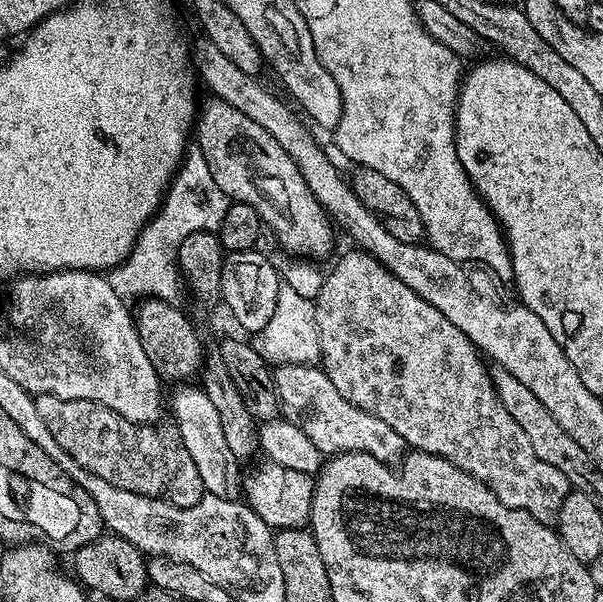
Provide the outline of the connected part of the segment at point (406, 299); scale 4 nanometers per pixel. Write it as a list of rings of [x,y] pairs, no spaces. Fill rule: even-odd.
[[[359,248],[352,249],[334,264],[333,271],[328,271],[324,275],[322,288],[319,289],[319,294],[315,299],[317,303],[315,316],[319,324],[319,344],[321,345],[319,365],[331,380],[331,384],[335,384],[339,396],[343,396],[343,400],[363,408],[363,412],[371,412],[371,416],[379,416],[379,420],[383,420],[383,424],[395,428],[395,432],[399,432],[406,447],[422,450],[435,456],[443,456],[443,460],[451,460],[451,464],[463,468],[463,472],[475,476],[475,480],[479,480],[484,486],[491,488],[491,492],[495,492],[495,496],[499,496],[499,500],[503,500],[503,504],[507,504],[507,508],[519,508],[523,512],[535,516],[535,520],[540,522],[556,523],[564,500],[571,491],[567,476],[563,476],[563,472],[559,472],[559,468],[551,468],[551,464],[547,464],[543,460],[539,460],[539,456],[535,456],[535,448],[531,448],[531,440],[527,440],[527,432],[523,432],[523,428],[519,428],[519,424],[513,419],[511,412],[507,412],[507,408],[503,408],[497,390],[493,387],[493,376],[486,359],[482,357],[471,339],[463,336],[463,332],[459,332],[459,328],[455,328],[455,324],[451,324],[451,320],[447,320],[447,316],[443,316],[443,312],[439,312],[430,302],[423,300],[415,292],[411,292],[411,288],[407,288],[407,284],[400,282],[387,267],[381,265],[369,253]]]

